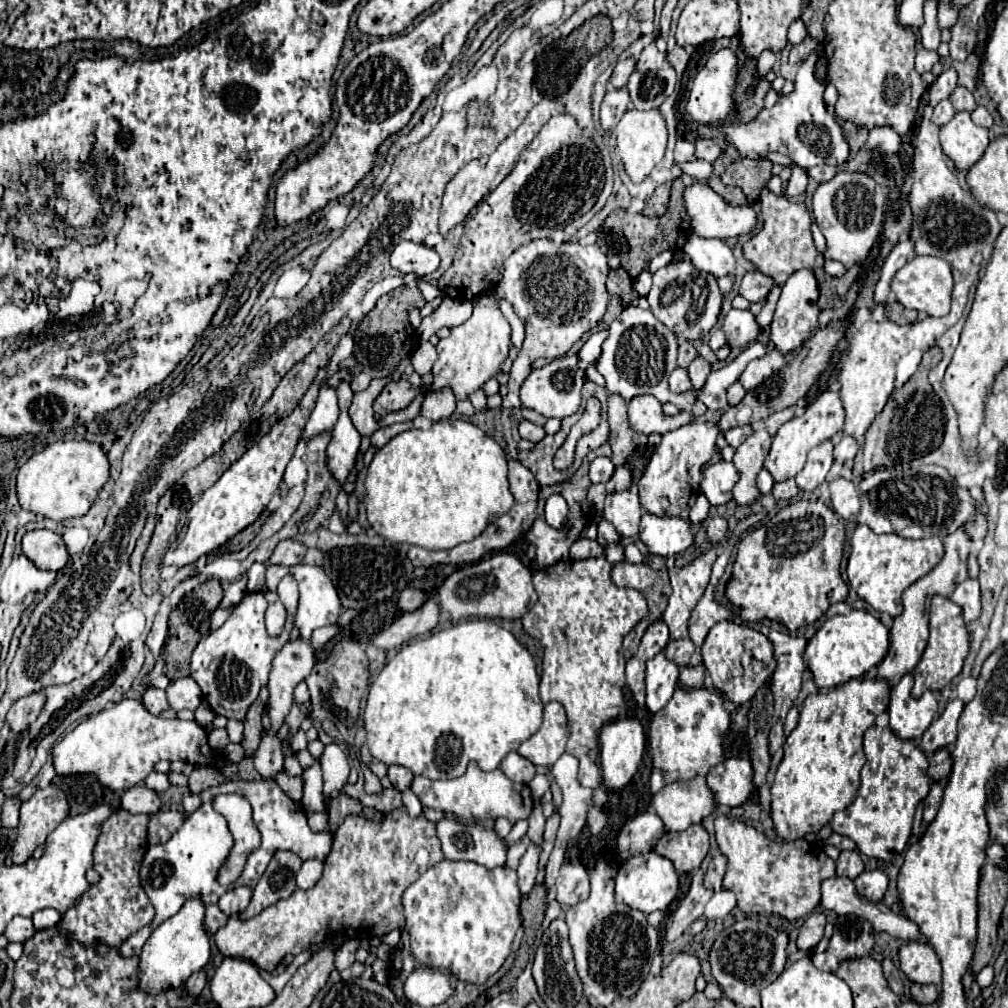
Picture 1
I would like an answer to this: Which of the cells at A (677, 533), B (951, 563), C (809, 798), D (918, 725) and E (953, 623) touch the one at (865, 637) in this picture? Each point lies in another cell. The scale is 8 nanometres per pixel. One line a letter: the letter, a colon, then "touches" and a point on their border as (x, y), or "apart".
A: apart
B: touches (887, 651)
C: touches (844, 682)
D: apart
E: apart

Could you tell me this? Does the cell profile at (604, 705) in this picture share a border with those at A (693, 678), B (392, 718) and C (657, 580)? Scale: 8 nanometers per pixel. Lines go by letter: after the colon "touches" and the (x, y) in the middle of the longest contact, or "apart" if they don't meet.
A: apart
B: touches (539, 690)
C: touches (632, 588)

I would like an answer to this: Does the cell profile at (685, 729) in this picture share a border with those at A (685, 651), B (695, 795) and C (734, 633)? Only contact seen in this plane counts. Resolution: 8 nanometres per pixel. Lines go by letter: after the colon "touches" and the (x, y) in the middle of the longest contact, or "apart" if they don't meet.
A: apart
B: touches (686, 779)
C: touches (720, 693)

